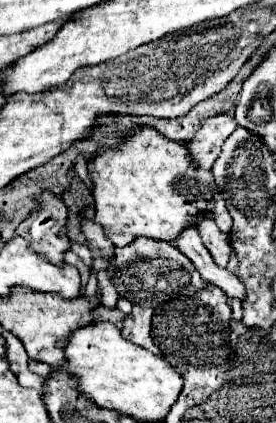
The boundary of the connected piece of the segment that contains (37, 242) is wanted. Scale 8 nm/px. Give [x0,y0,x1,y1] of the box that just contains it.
[17,193,71,263]

